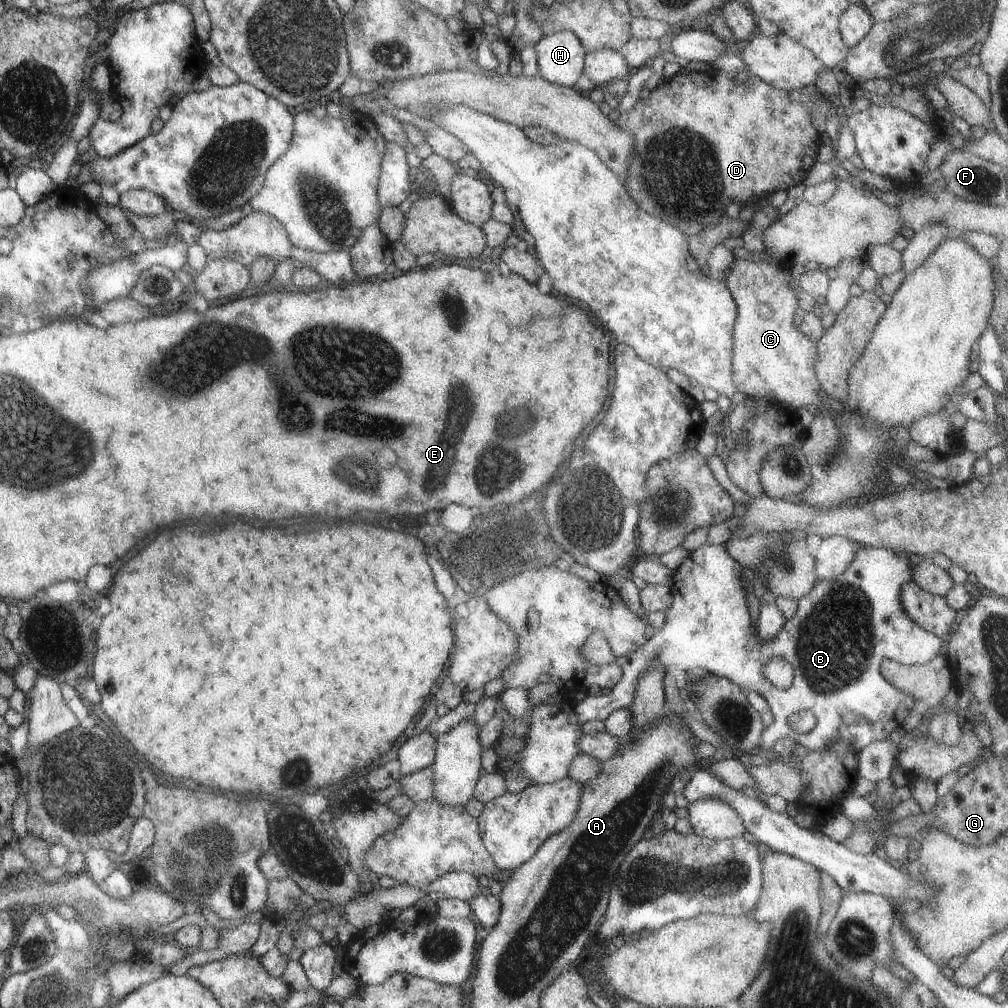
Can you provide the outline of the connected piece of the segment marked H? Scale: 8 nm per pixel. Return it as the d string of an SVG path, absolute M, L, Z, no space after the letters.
M568 30L542 35L534 44L537 72L545 82L571 87L581 73L585 51Z

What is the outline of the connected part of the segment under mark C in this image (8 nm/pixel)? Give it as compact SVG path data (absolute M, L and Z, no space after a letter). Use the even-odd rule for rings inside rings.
M734 259L727 264L723 284L736 306L732 326L731 382L735 390L746 397L771 395L775 404L780 402L795 408L813 405L818 410L827 410L830 408L828 401L816 402L814 398L820 387L813 370L816 342L825 328L812 311L806 312L798 327L793 326L797 300L789 278L788 268L766 262Z

